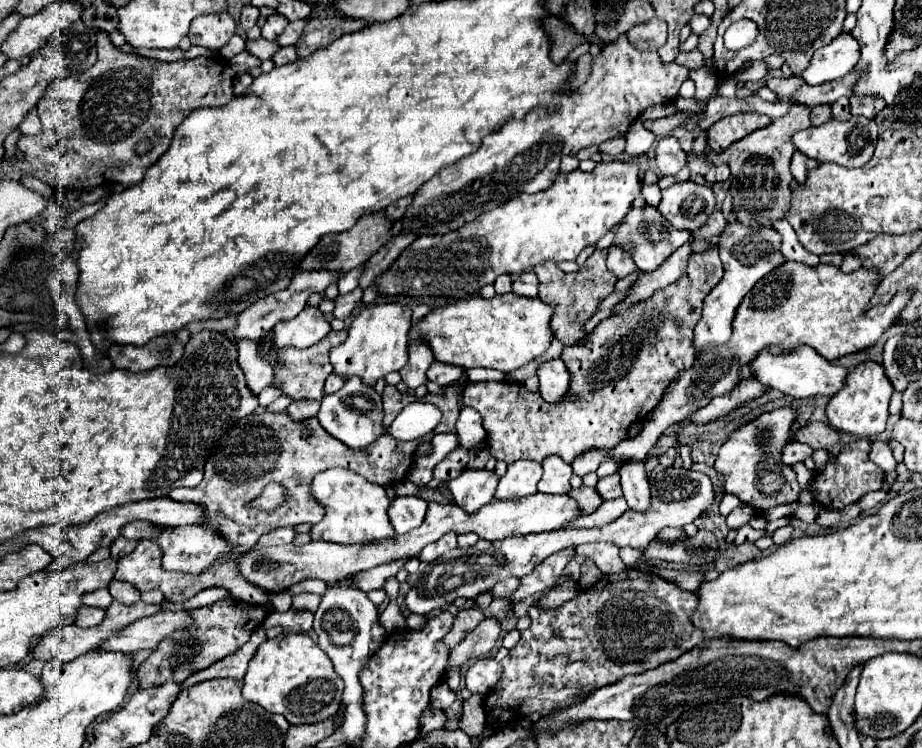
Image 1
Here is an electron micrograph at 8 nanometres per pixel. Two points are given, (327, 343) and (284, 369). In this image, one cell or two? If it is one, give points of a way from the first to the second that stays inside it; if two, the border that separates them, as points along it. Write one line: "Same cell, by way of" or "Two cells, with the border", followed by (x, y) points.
Same cell, by way of (303, 360)

